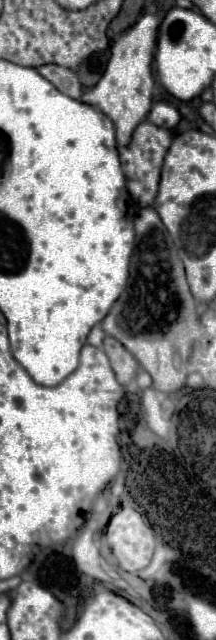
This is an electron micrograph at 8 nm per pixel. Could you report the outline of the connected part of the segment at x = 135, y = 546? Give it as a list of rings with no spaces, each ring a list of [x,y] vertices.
[[[123,507],[115,515],[111,515],[105,529],[105,537],[123,571],[135,573],[151,563],[155,535],[153,529],[141,517],[141,513],[137,513],[135,509]]]

